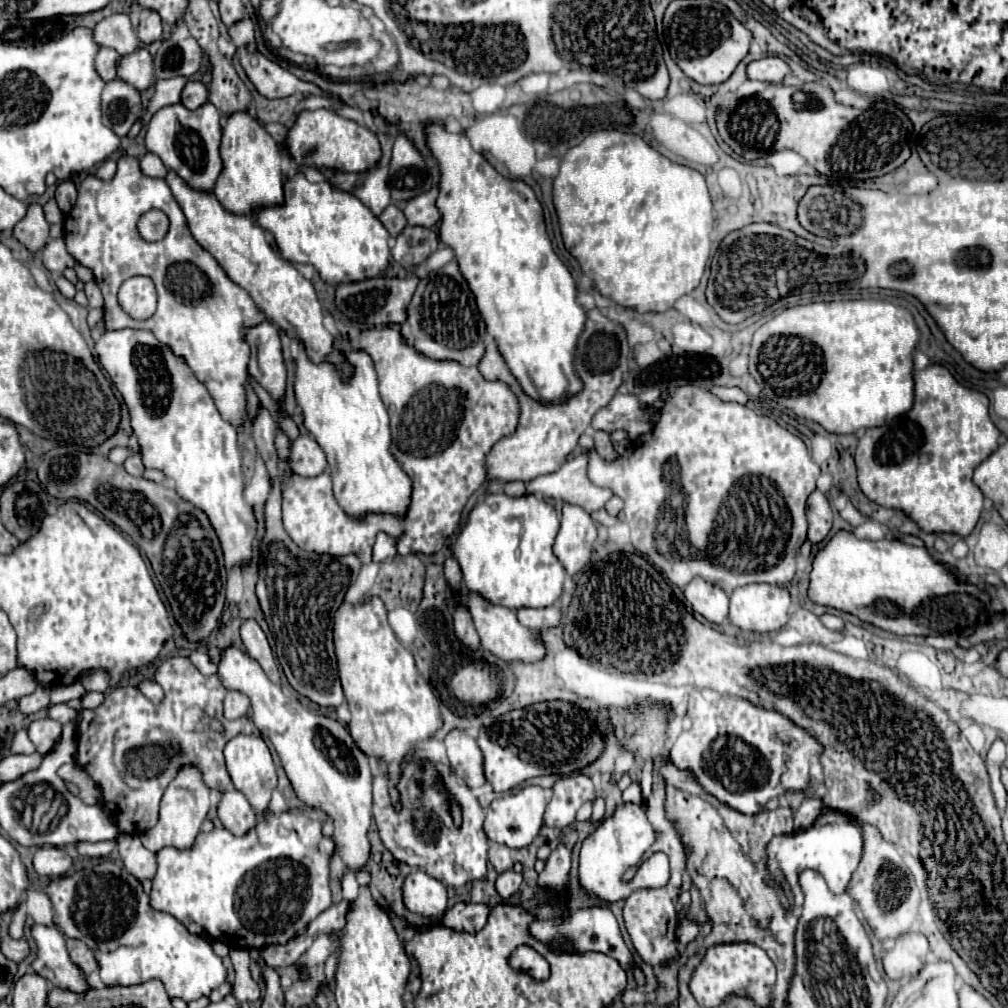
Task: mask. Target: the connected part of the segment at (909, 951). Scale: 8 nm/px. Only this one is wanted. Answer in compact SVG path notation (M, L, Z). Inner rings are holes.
M905 933L895 939L893 947L883 955L885 973L891 979L903 975L915 975L923 967L923 955L929 951L929 943L921 933Z

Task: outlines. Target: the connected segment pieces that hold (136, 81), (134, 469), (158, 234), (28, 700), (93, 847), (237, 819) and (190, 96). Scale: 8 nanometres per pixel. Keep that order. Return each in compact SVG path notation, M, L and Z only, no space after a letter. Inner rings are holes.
M139 47L129 55L121 55L121 61L117 61L117 75L137 89L151 87L155 81L151 53L145 47Z
M131 455L131 457L127 457L125 459L125 463L123 463L123 469L129 473L129 475L133 475L133 477L141 477L141 473L143 473L143 463L141 463L141 457L139 455Z
M153 209L153 211L147 211L141 219L139 219L139 233L143 239L147 241L157 241L161 239L169 229L169 219L165 213Z
M37 685L35 693L19 699L19 709L21 709L21 713L29 715L29 713L37 713L37 711L49 707L49 703L51 703L49 701L49 689L43 685Z
M81 841L75 847L77 847L81 857L97 859L97 857L107 857L111 853L111 849L115 847L115 841L107 841L107 843L85 843L85 841Z
M235 789L221 795L219 819L223 827L229 829L233 835L245 835L249 829L253 829L253 825L257 825L257 815L251 809L249 801Z
M187 81L187 85L181 91L181 103L187 109L197 109L207 101L207 87L199 81Z

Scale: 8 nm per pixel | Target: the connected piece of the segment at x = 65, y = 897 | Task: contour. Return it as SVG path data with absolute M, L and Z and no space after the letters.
M103 861L91 869L53 879L47 895L63 933L85 941L93 949L101 981L107 987L139 985L159 979L169 997L193 1001L209 995L227 981L223 959L213 953L209 941L189 933L175 917L151 909L141 883L119 863Z

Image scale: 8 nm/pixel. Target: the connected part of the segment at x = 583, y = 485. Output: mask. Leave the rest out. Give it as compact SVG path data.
M587 455L569 459L559 471L527 481L525 487L529 493L539 493L541 497L553 497L571 505L579 505L587 513L603 509L613 497L609 489L597 487L587 479Z

